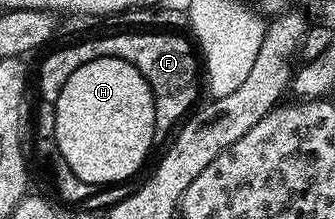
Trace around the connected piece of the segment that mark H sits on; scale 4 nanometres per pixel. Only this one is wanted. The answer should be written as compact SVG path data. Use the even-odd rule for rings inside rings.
M97 58L75 70L54 105L54 141L72 174L95 186L118 184L122 176L136 175L156 137L154 106L144 74L120 58Z

